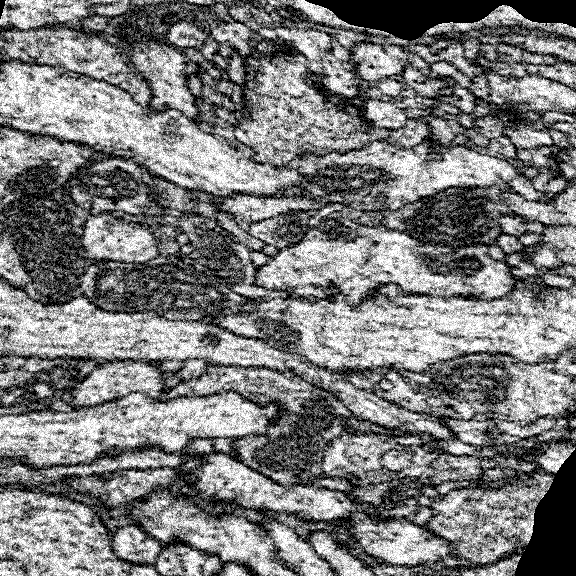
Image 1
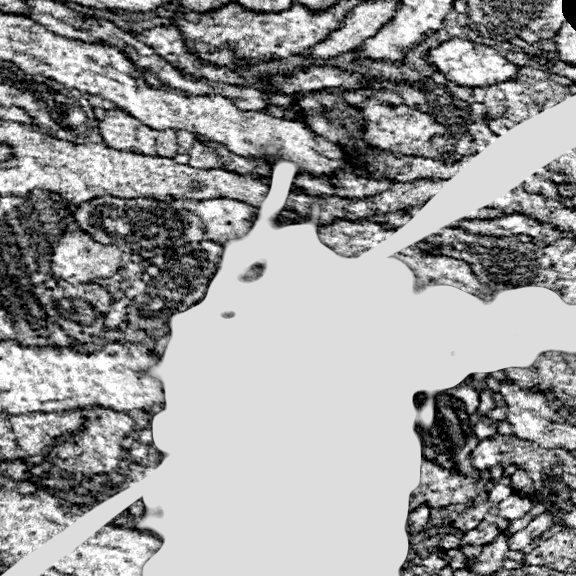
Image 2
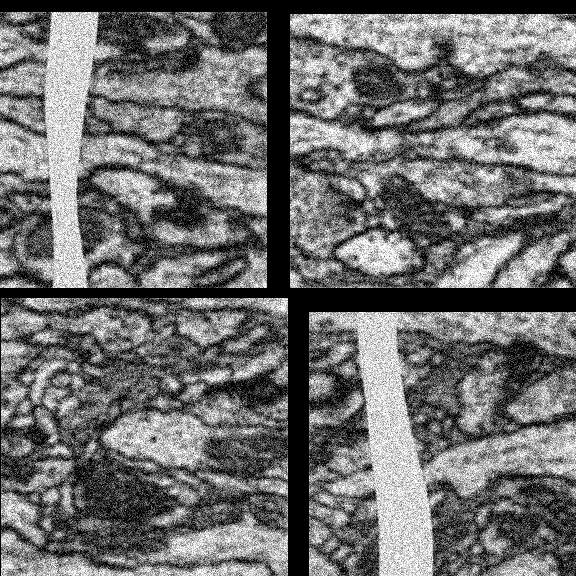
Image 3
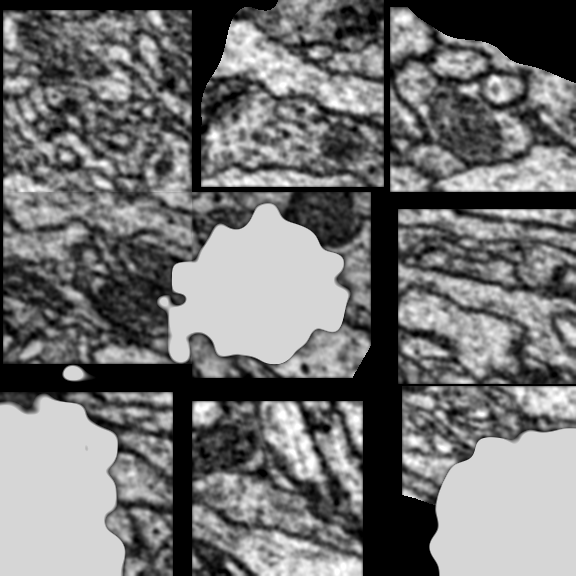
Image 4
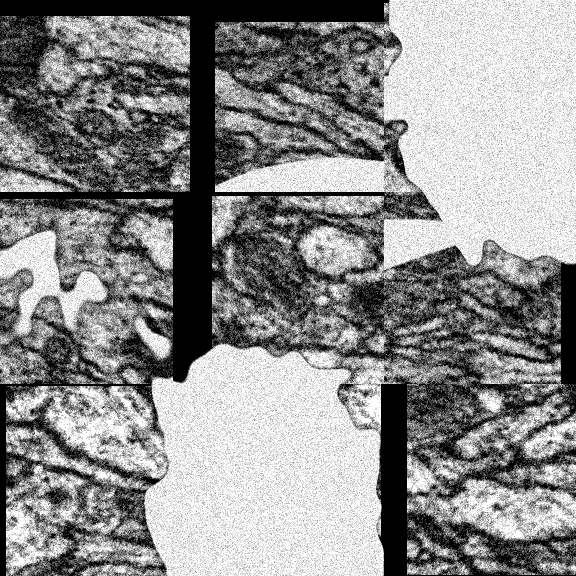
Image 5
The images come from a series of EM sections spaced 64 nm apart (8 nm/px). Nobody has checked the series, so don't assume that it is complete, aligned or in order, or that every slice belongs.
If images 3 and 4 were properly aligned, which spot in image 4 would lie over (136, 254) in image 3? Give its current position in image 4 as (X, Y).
(519, 124)

